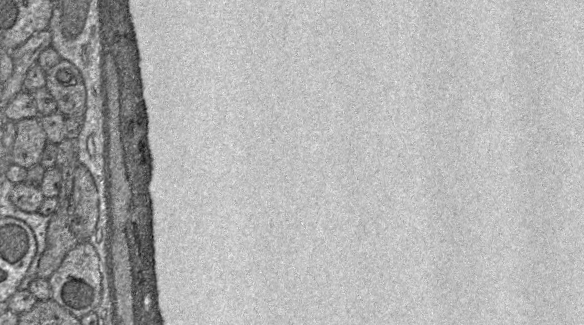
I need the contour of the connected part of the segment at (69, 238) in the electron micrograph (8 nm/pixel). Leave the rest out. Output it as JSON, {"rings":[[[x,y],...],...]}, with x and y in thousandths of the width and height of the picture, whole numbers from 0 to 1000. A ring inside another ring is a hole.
{"rings":[[[106,548],[104,575],[99,603],[99,634],[94,652],[86,665],[86,680],[80,702],[79,723],[79,766],[75,769],[67,815],[63,825],[63,852],[72,858],[82,858],[91,837],[103,818],[113,782],[127,763],[135,745],[147,745],[135,738],[122,711],[118,695],[118,600],[123,588],[125,554],[116,548]]]}

